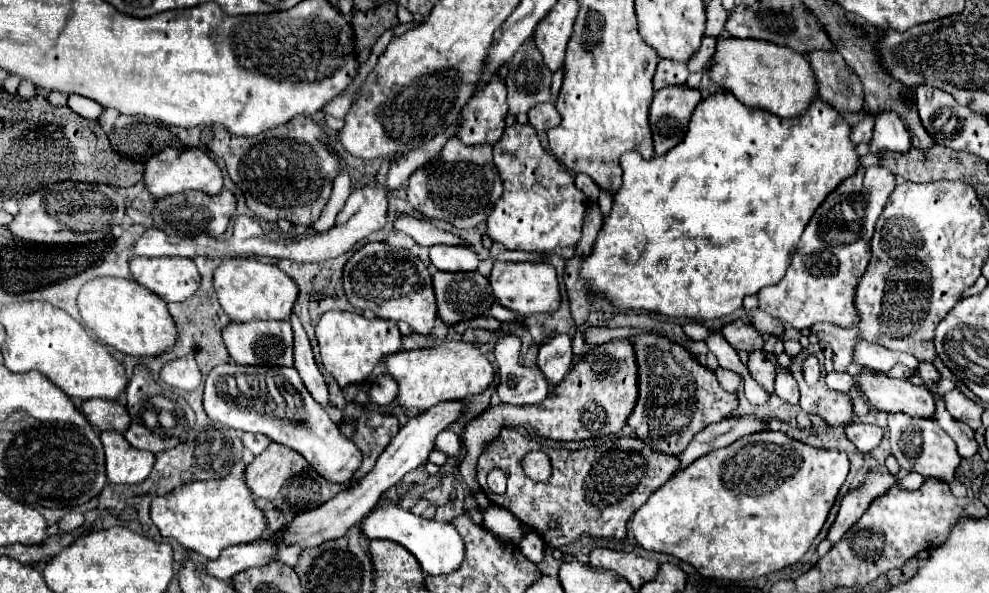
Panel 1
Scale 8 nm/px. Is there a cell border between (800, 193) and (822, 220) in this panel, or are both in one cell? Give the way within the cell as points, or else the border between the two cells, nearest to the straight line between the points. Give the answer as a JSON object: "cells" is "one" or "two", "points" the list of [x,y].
{"cells":"two","points":[[774,284],[777,284],[786,275],[793,255],[796,253],[800,238],[816,210],[844,180],[855,176],[858,168],[861,167]]}

